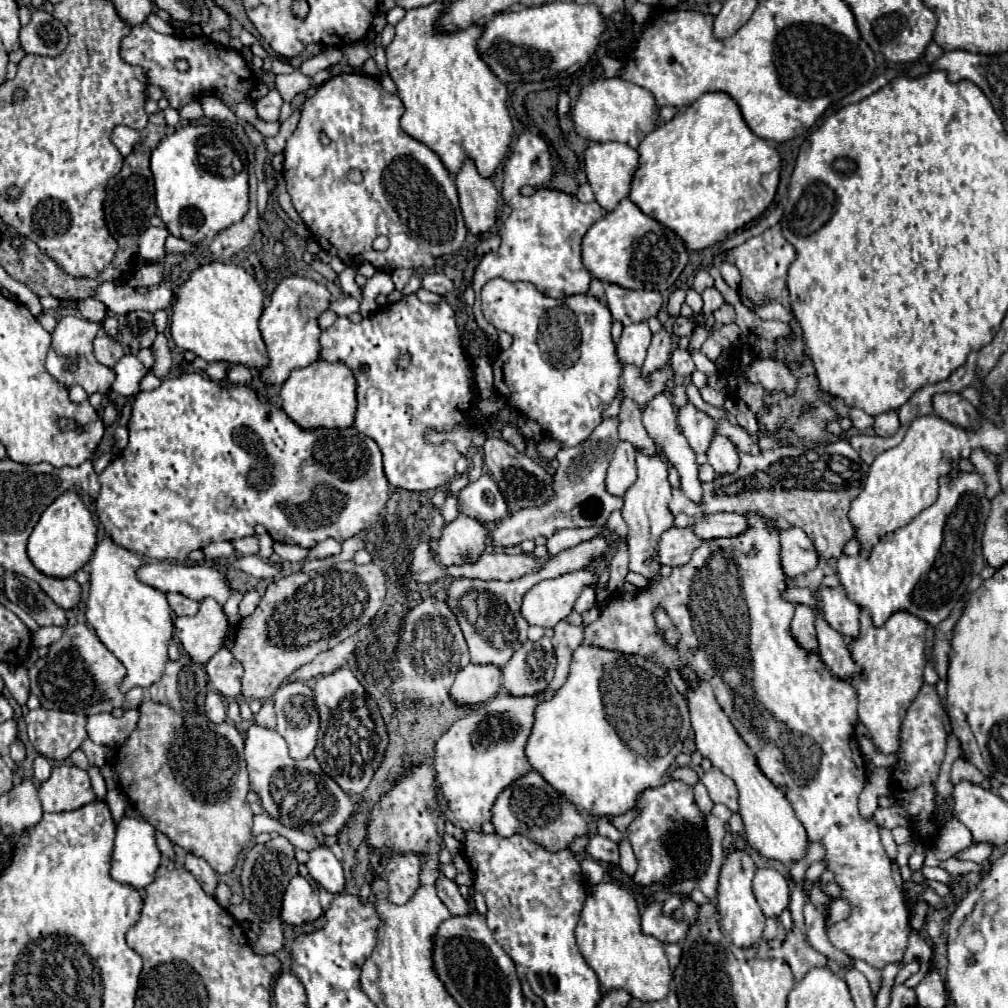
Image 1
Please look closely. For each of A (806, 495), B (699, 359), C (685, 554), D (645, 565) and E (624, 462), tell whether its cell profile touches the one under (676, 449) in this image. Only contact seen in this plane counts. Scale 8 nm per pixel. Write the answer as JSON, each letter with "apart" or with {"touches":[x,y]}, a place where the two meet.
{"A":{"touches":[689,497]},"B":"apart","C":"apart","D":{"touches":[664,458]},"E":"apart"}

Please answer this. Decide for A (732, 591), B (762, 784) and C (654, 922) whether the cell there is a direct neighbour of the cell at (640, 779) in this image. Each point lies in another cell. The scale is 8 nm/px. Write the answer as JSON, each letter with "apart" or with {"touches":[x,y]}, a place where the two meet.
{"A":{"touches":[626,653]},"B":{"touches":[688,714]},"C":"apart"}

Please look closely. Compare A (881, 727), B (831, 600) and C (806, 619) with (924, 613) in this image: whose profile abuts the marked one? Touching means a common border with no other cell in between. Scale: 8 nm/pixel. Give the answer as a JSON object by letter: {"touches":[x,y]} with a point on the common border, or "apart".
{"A":{"touches":[891,615]},"B":{"touches":[849,598]},"C":"apart"}

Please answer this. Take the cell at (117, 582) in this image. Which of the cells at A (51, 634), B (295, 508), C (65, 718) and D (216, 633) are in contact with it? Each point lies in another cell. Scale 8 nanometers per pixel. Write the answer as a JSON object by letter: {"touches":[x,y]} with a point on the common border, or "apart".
{"A":"apart","B":{"touches":[126,547]},"C":"apart","D":{"touches":[173,629]}}

